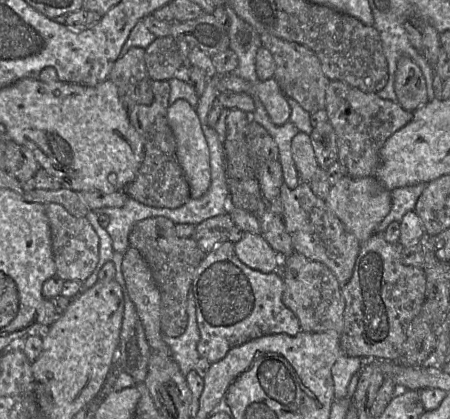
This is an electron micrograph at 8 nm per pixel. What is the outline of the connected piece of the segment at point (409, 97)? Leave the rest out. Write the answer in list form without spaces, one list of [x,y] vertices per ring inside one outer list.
[[[407,56],[400,57],[397,62],[394,90],[397,101],[410,111],[415,111],[429,101],[425,77],[420,67]]]

